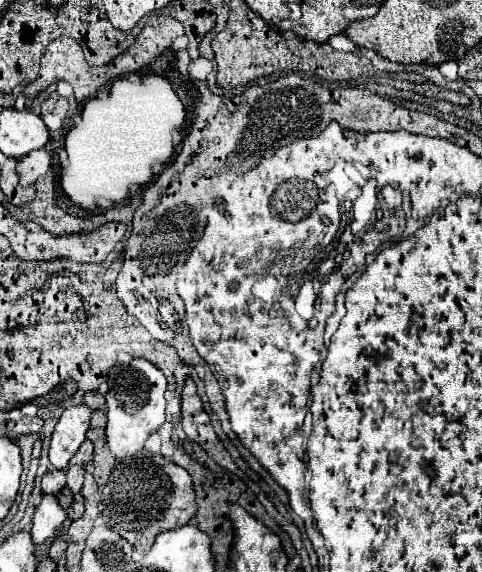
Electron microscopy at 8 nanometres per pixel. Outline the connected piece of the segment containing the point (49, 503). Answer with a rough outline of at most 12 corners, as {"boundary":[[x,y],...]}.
{"boundary":[[43,495],[33,515],[33,543],[51,539],[67,519],[55,495]]}

